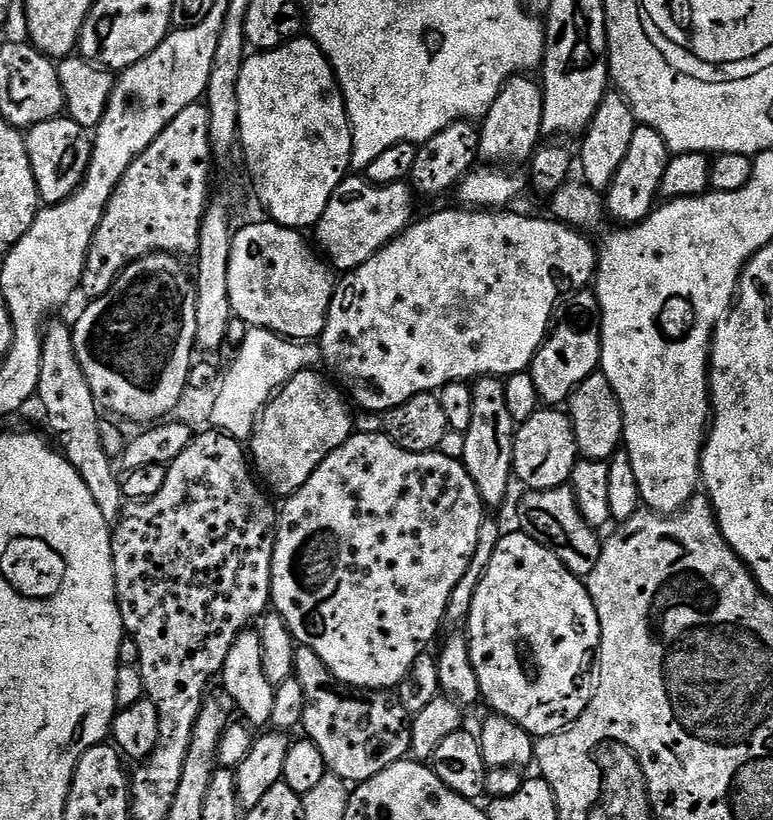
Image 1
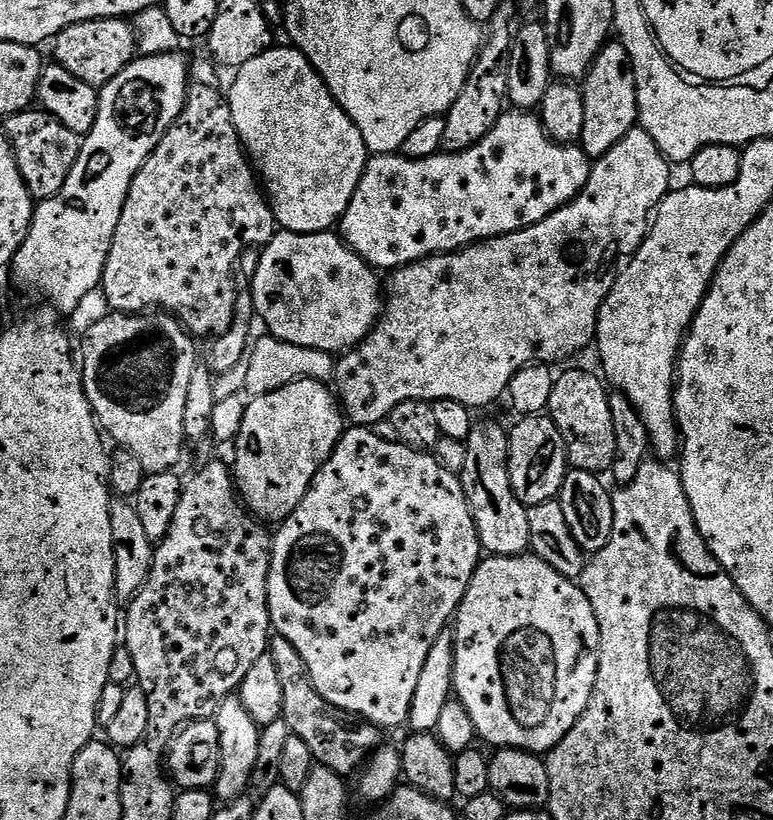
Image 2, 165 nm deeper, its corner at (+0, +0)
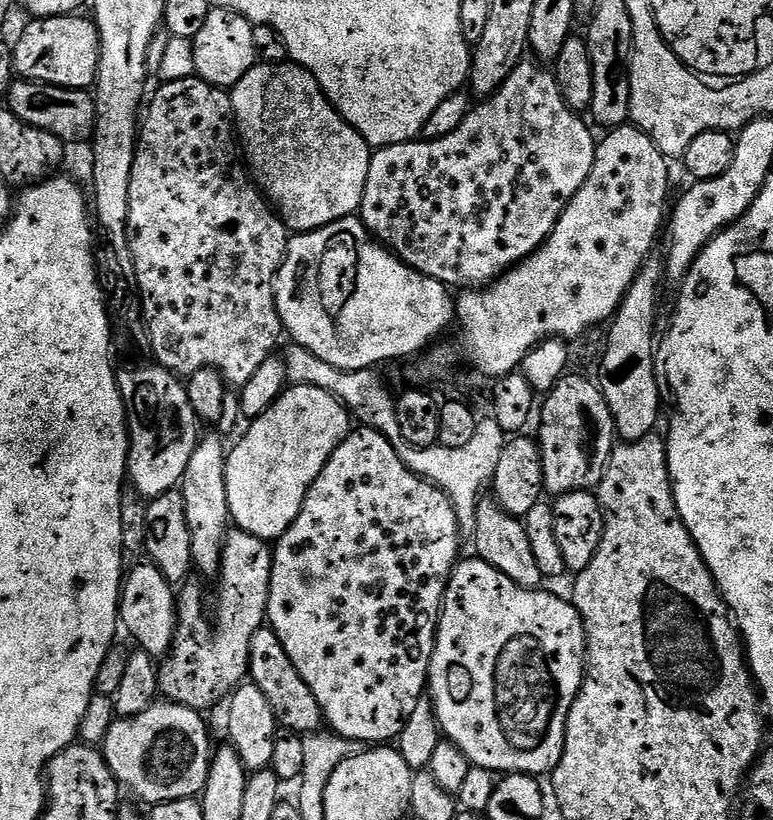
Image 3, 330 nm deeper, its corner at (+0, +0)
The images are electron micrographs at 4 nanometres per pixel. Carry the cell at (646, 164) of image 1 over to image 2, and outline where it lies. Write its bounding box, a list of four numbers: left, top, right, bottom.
[334,127,673,426]

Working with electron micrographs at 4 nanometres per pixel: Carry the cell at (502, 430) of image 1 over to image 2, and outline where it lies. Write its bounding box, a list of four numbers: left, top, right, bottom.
[458,419,532,556]

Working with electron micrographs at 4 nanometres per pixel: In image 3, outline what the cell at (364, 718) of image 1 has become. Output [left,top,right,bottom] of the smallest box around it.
[248,627,322,734]

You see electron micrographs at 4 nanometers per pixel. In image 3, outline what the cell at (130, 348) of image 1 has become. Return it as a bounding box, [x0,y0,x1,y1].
[118,362,198,498]

